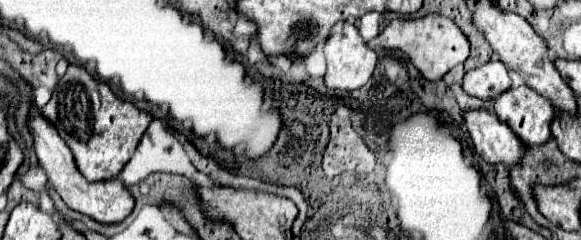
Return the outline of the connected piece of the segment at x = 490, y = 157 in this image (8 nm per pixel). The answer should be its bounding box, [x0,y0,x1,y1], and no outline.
[462,109,526,165]

